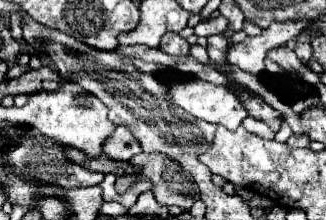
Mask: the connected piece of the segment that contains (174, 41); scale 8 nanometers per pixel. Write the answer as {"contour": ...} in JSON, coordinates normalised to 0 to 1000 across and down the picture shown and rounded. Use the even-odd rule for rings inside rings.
{"contour":[[[509,155],[509,164],[497,164],[497,191],[491,191],[491,236],[503,236],[503,245],[515,245],[521,264],[540,264],[540,255],[571,255],[571,245],[583,245],[583,200],[564,182],[564,173],[552,173],[546,155]]]}

